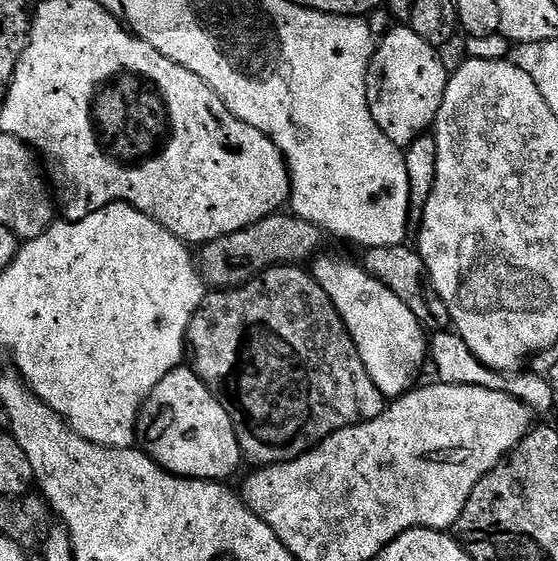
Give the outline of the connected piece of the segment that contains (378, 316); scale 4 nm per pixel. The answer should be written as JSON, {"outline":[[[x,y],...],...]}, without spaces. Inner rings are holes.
{"outline":[[[323,255],[314,260],[313,274],[343,318],[343,326],[349,337],[353,337],[353,345],[357,345],[357,353],[361,353],[373,385],[391,401],[406,395],[416,386],[415,378],[429,359],[429,335],[417,317],[413,317],[413,309],[379,279],[374,279],[360,262]]]}

